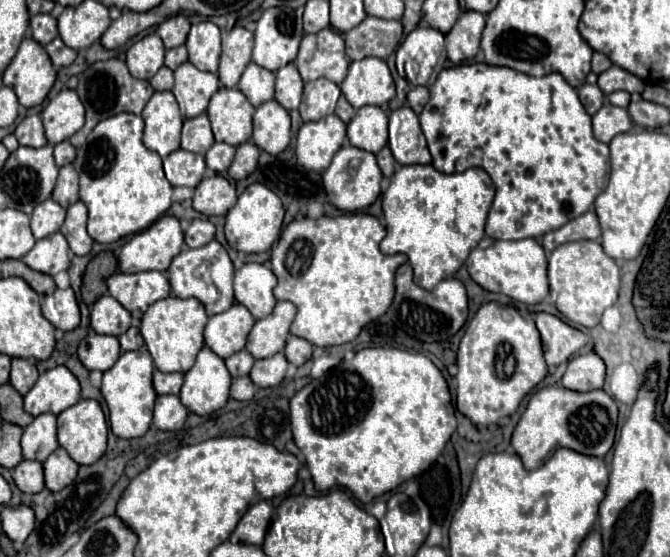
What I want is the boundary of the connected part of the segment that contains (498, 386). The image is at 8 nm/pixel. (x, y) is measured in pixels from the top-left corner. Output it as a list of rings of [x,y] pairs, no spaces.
[[[488,302],[478,308],[470,320],[464,338],[458,348],[458,390],[456,390],[456,408],[470,418],[474,424],[494,424],[504,416],[510,416],[522,402],[522,398],[536,388],[546,376],[546,362],[542,352],[542,342],[534,320],[522,316],[514,306]]]

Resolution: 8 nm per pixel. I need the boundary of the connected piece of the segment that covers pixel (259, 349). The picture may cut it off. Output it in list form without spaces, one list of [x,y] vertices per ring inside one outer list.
[[[278,302],[270,316],[256,320],[252,332],[248,334],[246,350],[256,360],[282,352],[294,316],[296,316],[296,306],[292,302]]]

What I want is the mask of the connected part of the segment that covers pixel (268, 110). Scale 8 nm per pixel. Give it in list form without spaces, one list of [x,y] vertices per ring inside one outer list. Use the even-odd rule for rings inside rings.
[[[268,100],[254,112],[254,144],[268,154],[280,154],[290,144],[290,114],[276,102]]]

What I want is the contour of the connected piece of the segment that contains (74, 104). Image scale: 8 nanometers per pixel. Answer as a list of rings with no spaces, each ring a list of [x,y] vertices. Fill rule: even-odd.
[[[64,88],[56,98],[52,98],[42,110],[42,124],[50,144],[58,144],[70,138],[84,126],[84,104],[74,90]]]

